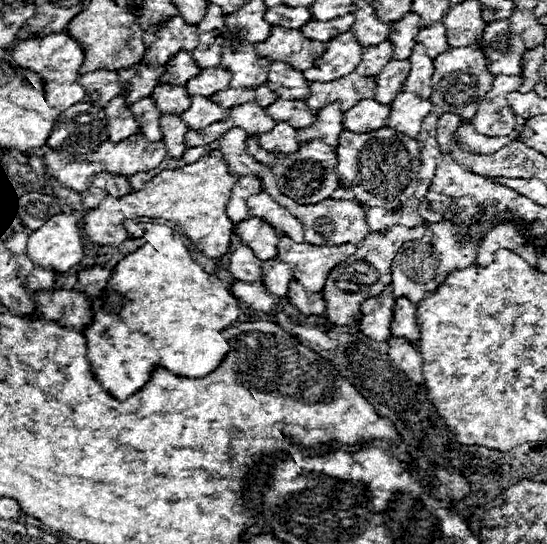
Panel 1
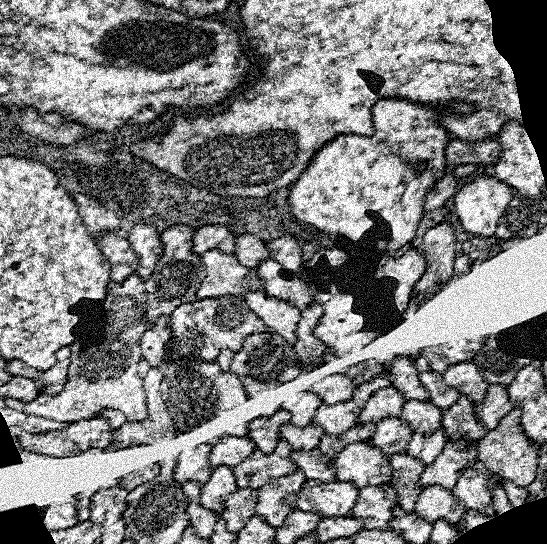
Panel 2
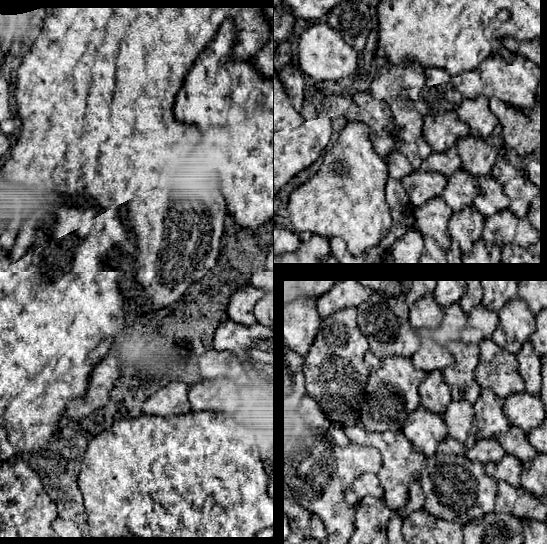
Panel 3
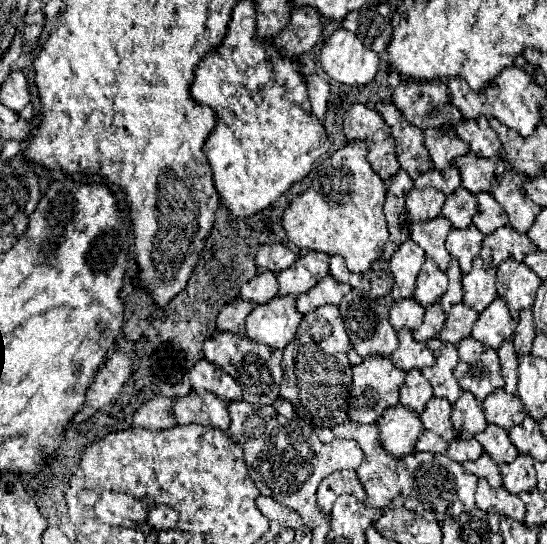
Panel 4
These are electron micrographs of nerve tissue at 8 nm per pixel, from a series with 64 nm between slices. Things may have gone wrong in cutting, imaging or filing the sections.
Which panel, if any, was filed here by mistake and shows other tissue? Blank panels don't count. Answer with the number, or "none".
none

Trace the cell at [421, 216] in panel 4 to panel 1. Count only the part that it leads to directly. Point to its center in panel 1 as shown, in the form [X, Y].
[174, 128]

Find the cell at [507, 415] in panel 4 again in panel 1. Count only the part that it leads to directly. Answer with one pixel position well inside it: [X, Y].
[371, 31]

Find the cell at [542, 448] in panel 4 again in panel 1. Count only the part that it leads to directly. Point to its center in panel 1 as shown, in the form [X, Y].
[389, 4]

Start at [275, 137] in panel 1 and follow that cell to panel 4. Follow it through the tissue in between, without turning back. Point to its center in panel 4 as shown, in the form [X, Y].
[405, 313]

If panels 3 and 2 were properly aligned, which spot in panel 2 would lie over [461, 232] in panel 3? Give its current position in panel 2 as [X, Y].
[380, 436]

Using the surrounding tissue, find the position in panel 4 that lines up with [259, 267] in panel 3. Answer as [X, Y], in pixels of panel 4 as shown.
[249, 264]

